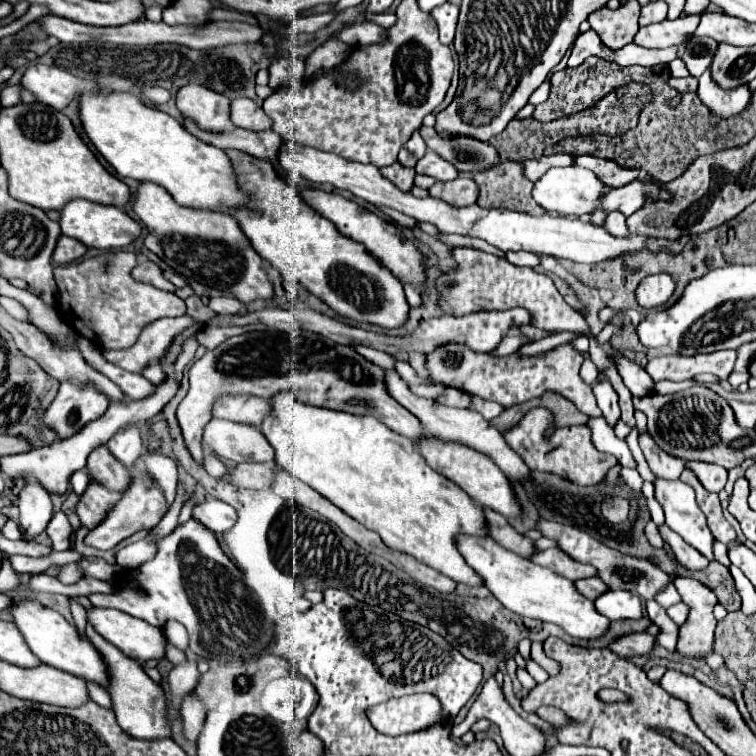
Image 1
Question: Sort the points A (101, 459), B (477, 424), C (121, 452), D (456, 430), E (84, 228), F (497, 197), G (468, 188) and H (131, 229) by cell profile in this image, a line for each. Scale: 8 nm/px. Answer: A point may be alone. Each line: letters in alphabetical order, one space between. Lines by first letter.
A
B D
C
E H
F
G

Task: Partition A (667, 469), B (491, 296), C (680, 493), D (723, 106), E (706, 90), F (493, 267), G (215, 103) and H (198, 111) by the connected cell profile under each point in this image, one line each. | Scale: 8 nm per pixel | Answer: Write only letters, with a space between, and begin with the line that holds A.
A
B F
C
D E
G H

